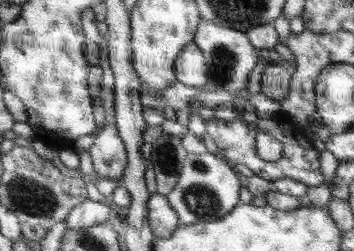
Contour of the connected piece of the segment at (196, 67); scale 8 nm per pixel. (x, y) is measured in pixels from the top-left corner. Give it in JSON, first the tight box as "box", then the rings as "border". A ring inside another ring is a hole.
{"box":[175,41,208,88],"border":[[[193,41],[175,59],[175,76],[178,82],[193,88],[203,88],[208,83],[205,57]]]}

